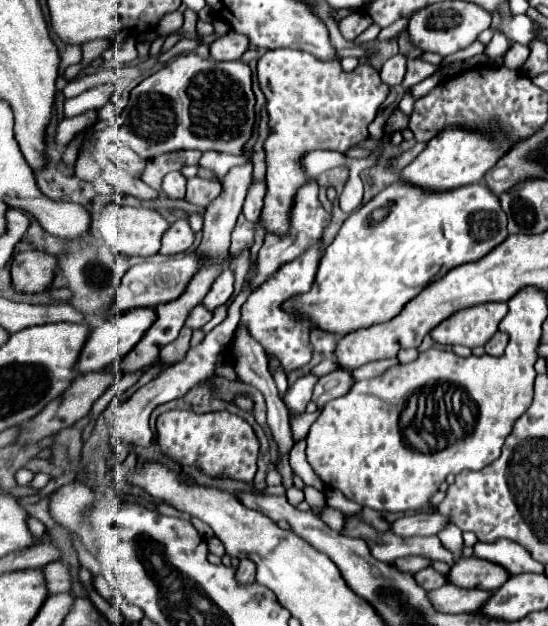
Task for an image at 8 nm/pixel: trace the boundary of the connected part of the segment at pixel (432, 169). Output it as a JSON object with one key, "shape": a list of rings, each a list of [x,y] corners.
{"shape":[[[451,126],[427,142],[425,150],[407,168],[399,172],[399,180],[415,184],[417,188],[423,188],[427,192],[449,192],[467,184],[481,182],[485,172],[507,152],[507,148],[507,142],[497,144],[487,136],[481,136],[481,132]]]}

